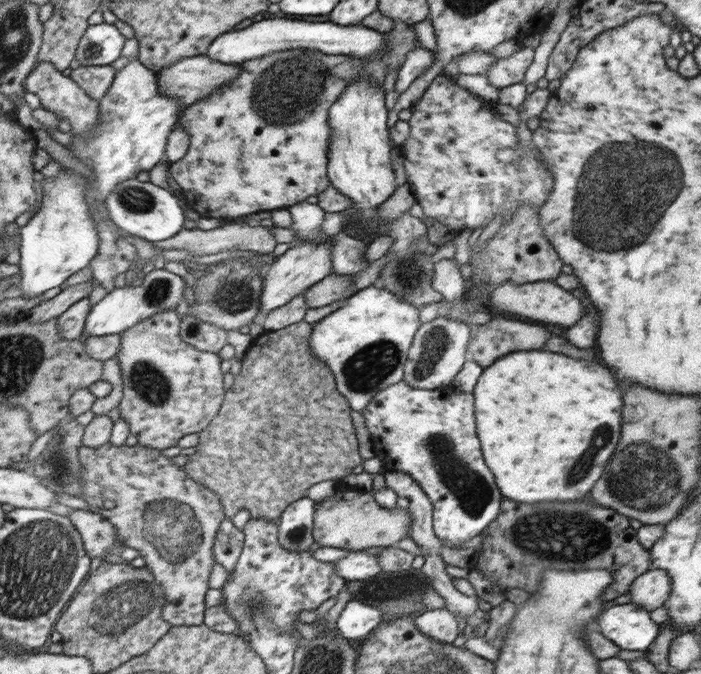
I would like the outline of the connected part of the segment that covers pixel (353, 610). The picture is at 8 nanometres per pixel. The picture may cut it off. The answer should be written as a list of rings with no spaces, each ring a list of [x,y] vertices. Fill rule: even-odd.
[[[349,600],[335,622],[338,633],[350,643],[358,643],[383,620],[381,610],[357,600]]]

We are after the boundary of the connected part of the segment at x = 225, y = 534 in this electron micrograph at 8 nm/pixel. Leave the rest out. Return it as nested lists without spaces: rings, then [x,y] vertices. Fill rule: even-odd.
[[[229,518],[228,520],[223,520],[214,543],[214,557],[215,562],[221,564],[228,573],[233,571],[241,550],[242,542],[242,531],[233,527]]]

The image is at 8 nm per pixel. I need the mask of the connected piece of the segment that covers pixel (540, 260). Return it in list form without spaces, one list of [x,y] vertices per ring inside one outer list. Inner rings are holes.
[[[522,202],[515,207],[509,221],[501,225],[491,238],[479,245],[477,240],[468,247],[471,251],[468,265],[475,280],[469,286],[469,297],[483,298],[488,302],[489,294],[503,282],[513,284],[534,283],[537,281],[553,281],[559,275],[561,259],[557,258],[555,248],[545,239],[543,227],[539,225],[538,208]]]

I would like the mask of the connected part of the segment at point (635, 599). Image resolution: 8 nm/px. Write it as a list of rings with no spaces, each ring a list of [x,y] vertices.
[[[655,568],[645,571],[631,583],[629,603],[637,604],[639,608],[646,609],[647,612],[659,608],[669,597],[671,582],[668,574],[663,569]]]

